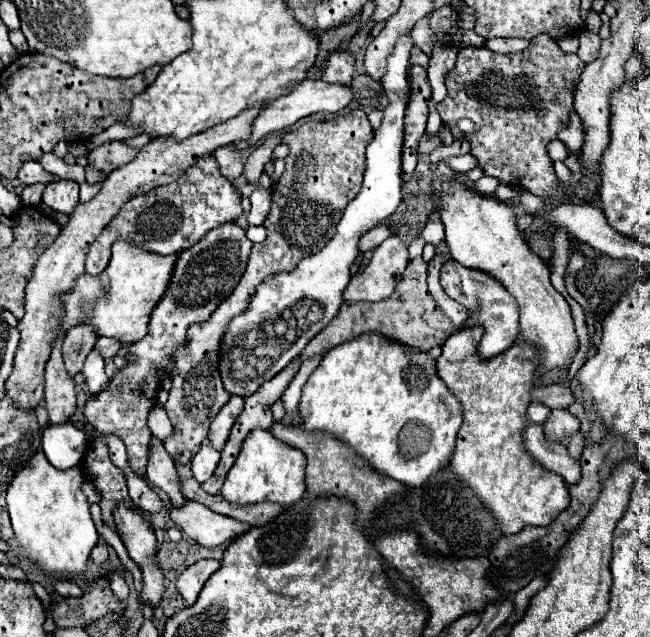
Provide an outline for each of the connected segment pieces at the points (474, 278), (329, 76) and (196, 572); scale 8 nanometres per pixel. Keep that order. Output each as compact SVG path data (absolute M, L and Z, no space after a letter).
M448 260L442 266L442 274L440 274L440 282L444 292L454 298L456 302L464 304L468 310L474 310L476 304L480 304L480 312L478 312L478 324L484 326L484 336L482 342L478 346L478 354L482 358L492 358L498 356L500 352L504 352L506 348L510 348L518 334L520 334L520 326L518 326L518 304L512 298L512 294L508 294L508 290L504 290L504 286L500 286L500 282L496 278L492 278L490 274L484 274L480 270L470 270L462 264L458 264L456 260Z
M334 52L322 72L322 80L328 80L328 82L338 82L338 84L344 84L348 86L352 82L352 76L354 76L354 62L356 62L356 56L352 52Z
M200 560L192 566L188 566L180 578L176 580L176 586L178 586L178 592L182 594L182 598L186 600L188 606L192 606L200 594L200 590L204 588L206 580L220 568L220 562L218 560Z

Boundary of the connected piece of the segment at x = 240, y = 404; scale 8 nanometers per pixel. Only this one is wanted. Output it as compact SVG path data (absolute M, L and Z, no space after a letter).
M230 396L228 404L220 410L216 420L212 422L210 432L208 432L208 440L210 440L212 446L216 446L216 450L224 448L224 444L228 440L228 434L230 434L234 422L240 416L242 410L244 410L244 398L242 396Z

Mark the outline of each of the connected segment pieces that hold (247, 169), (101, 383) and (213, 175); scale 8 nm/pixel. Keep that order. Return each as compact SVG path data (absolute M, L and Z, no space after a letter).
M284 132L270 134L268 140L264 140L264 142L248 156L248 160L246 160L246 164L244 164L244 176L248 178L250 184L254 184L254 182L260 178L260 174L264 172L264 164L272 158L272 150L280 144L282 136L284 136Z
M96 348L88 354L82 374L86 376L86 384L90 386L92 394L98 394L98 392L102 392L108 386L110 380L104 374L104 358L100 356L100 352Z
M204 156L194 166L190 166L186 174L180 176L180 180L128 200L120 208L120 212L112 218L112 222L102 230L96 242L90 246L86 258L86 272L92 276L100 276L104 272L104 268L110 262L110 248L116 242L116 238L134 240L136 246L142 246L144 250L162 256L180 254L182 250L192 248L214 226L228 220L236 220L240 214L242 214L240 194L220 174L216 158Z

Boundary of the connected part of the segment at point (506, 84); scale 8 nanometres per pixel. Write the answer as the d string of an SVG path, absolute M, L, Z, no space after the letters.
M548 34L536 36L524 52L508 56L496 54L488 48L460 48L456 68L446 74L448 96L436 106L436 110L442 122L450 126L454 138L464 138L464 134L456 126L460 118L470 118L474 122L476 132L470 134L470 154L478 158L480 168L484 168L488 176L498 178L502 184L524 188L536 196L548 198L554 194L558 178L546 152L546 144L554 140L558 130L564 128L568 122L568 116L574 108L574 84L578 82L584 66L586 64L576 54L562 52L558 48L558 42Z

